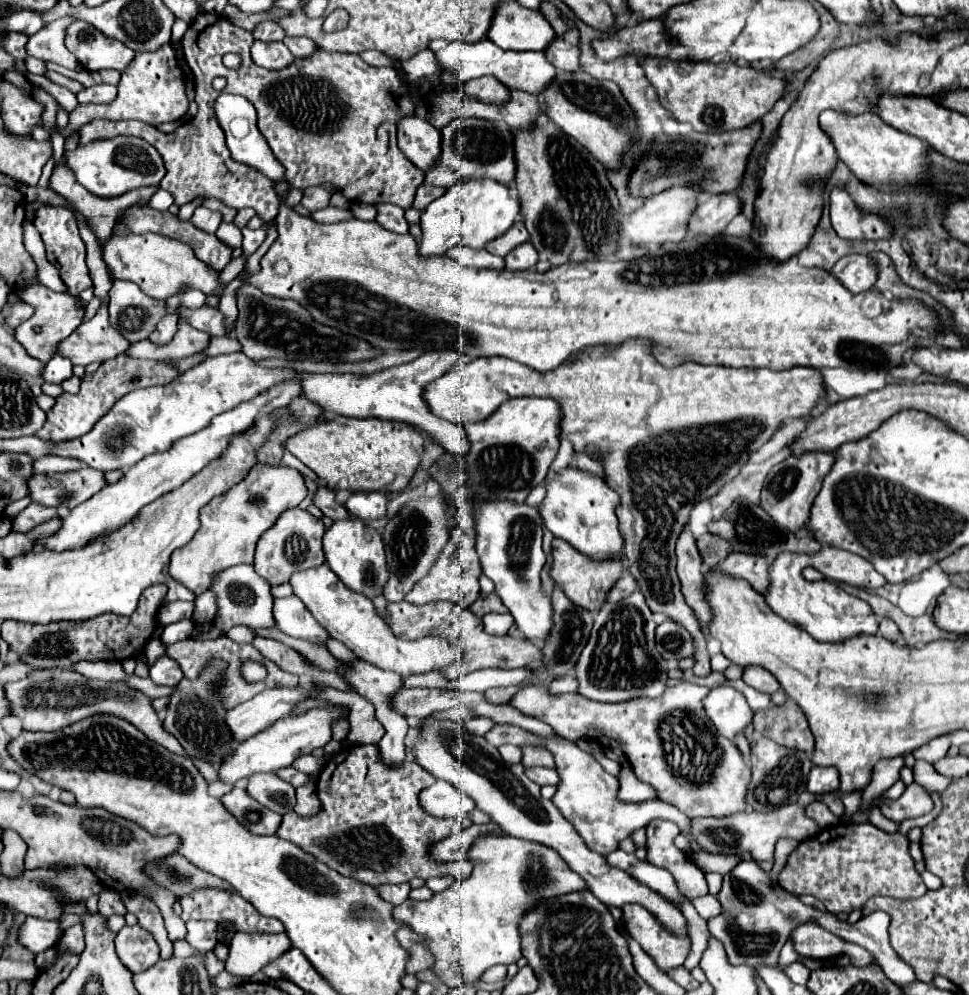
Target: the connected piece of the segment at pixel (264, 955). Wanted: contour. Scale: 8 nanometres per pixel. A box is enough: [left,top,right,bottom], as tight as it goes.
[225,934,291,978]

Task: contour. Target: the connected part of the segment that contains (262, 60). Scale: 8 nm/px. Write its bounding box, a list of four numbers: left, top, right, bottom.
[251,42,295,70]

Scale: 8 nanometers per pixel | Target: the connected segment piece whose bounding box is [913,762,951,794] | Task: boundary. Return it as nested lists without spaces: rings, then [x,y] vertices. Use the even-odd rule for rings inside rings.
[[[915,762],[913,774],[915,774],[915,782],[919,786],[923,786],[929,794],[931,792],[943,792],[945,786],[951,782],[951,780],[943,778],[941,774],[937,774],[937,770],[927,762]]]

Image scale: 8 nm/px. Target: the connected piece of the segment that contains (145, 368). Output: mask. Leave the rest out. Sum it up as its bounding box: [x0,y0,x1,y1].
[37,356,179,442]

